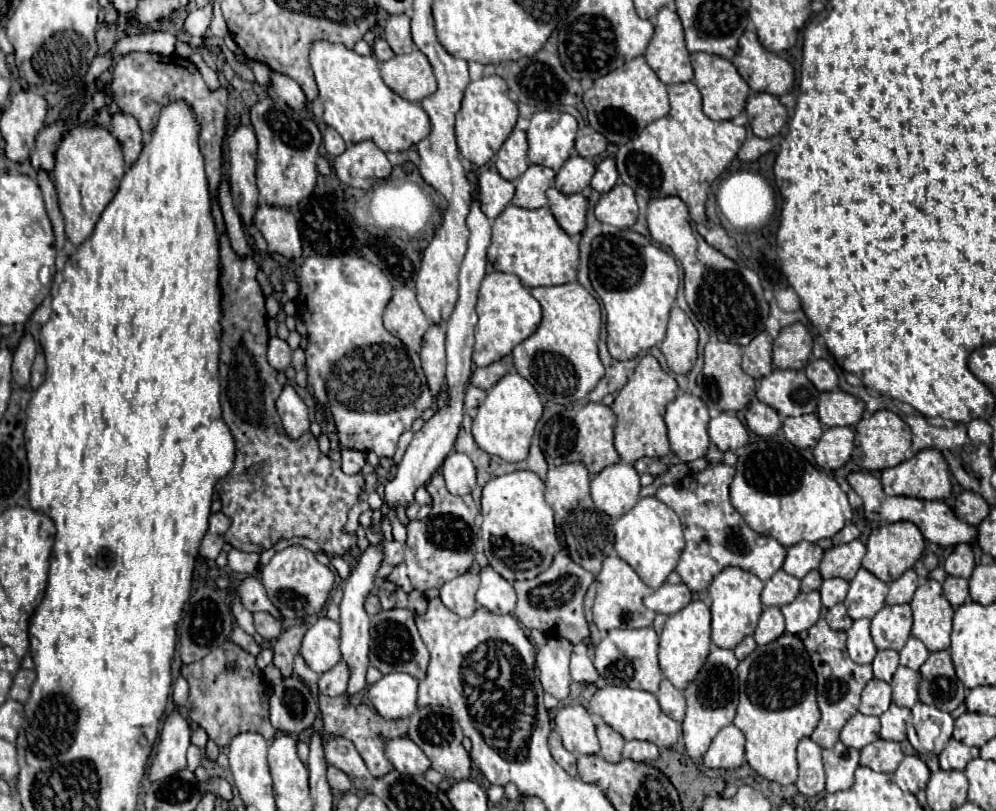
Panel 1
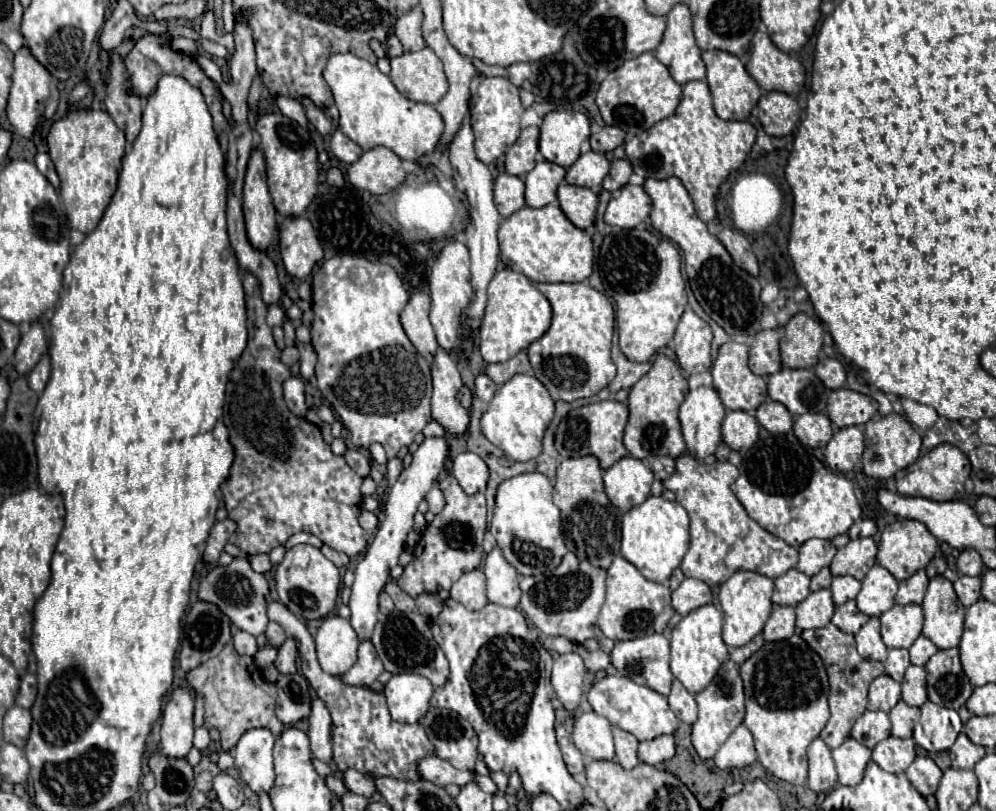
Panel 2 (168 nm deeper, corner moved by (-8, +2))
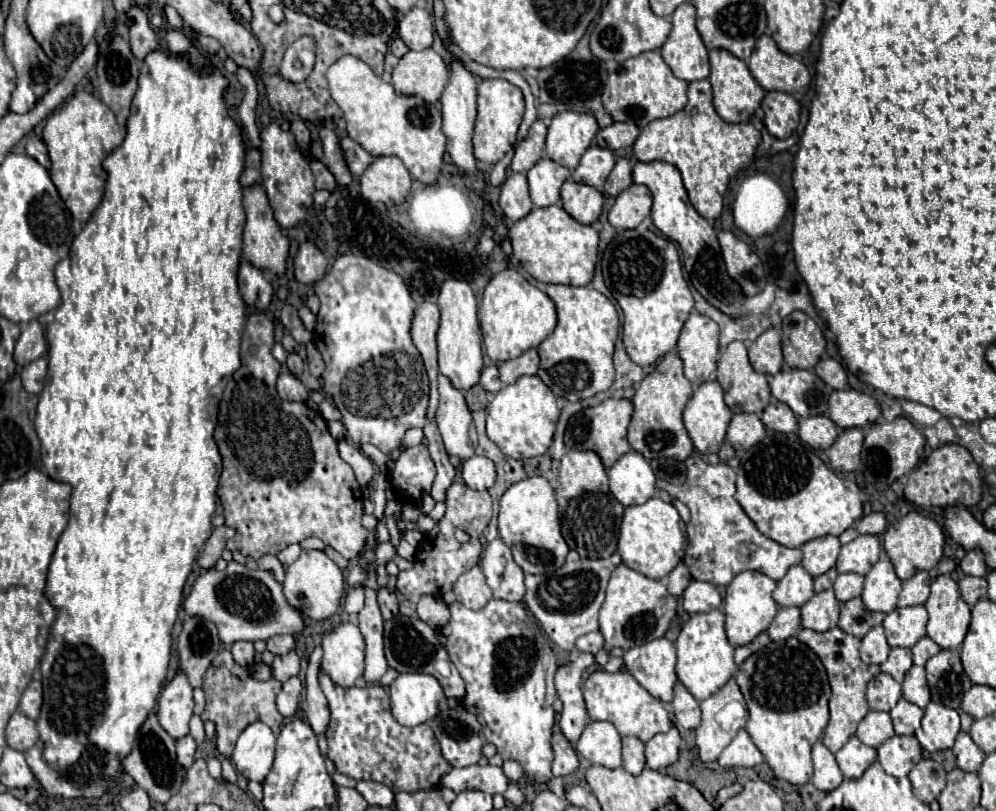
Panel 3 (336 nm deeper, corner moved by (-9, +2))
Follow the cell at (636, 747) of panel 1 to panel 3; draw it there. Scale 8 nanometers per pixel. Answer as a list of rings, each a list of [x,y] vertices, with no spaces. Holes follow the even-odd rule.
[[[671,727],[667,733],[657,733],[651,741],[645,743],[647,767],[659,769],[675,763],[679,755],[679,743],[681,743],[681,737],[677,727]]]

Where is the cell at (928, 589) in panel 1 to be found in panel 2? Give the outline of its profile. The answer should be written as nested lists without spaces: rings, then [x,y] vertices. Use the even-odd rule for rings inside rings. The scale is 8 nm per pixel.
[[[936,575],[924,595],[924,629],[922,635],[928,637],[938,649],[958,647],[964,631],[964,605],[958,601],[952,583]]]

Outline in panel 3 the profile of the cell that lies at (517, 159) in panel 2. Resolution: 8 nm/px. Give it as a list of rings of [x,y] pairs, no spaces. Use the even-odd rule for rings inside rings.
[[[537,119],[531,129],[529,135],[515,147],[515,155],[511,161],[511,171],[513,173],[527,173],[543,155],[543,147],[545,147],[545,133],[547,127],[541,119]]]

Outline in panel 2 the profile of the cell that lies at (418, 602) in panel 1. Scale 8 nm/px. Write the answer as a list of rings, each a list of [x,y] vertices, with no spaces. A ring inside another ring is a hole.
[[[430,593],[420,595],[416,599],[416,607],[428,619],[436,619],[436,615],[440,615],[440,611],[442,611],[442,603],[434,595],[430,595]]]

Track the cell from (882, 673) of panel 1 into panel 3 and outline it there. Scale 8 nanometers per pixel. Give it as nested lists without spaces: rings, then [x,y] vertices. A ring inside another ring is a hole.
[[[891,649],[889,659],[881,665],[881,671],[889,673],[895,681],[901,683],[911,665],[913,665],[913,661],[911,661],[911,649]]]

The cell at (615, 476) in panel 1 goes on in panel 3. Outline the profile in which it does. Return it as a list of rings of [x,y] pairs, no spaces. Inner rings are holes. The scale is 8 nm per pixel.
[[[637,451],[625,453],[607,475],[611,493],[623,507],[641,505],[655,493],[655,473]]]

